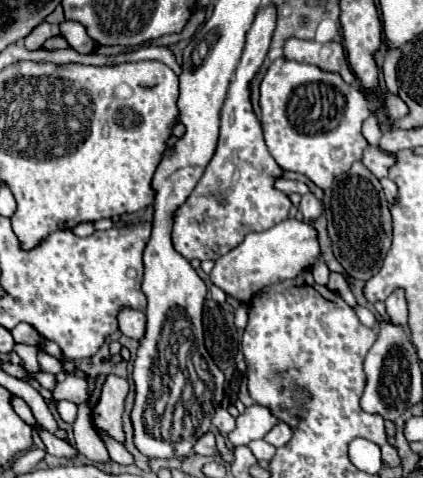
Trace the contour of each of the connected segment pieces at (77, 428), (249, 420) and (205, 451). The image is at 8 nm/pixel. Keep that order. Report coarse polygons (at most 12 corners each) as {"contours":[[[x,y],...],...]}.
{"contours":[[[79,406],[73,422],[75,448],[91,462],[109,462],[91,426],[91,408]],[[253,404],[237,416],[229,434],[233,446],[265,438],[279,418]],[[203,434],[193,450],[201,456],[217,454],[215,434]]]}

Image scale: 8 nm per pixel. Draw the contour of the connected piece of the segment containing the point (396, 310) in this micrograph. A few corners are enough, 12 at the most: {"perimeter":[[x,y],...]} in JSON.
{"perimeter":[[397,288],[387,300],[393,322],[407,324],[405,292]]}

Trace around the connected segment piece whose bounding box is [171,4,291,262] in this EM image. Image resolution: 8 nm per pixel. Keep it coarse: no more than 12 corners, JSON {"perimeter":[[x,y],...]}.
{"perimeter":[[267,4],[221,110],[219,144],[175,214],[185,260],[217,260],[287,218],[249,102],[275,30]]}

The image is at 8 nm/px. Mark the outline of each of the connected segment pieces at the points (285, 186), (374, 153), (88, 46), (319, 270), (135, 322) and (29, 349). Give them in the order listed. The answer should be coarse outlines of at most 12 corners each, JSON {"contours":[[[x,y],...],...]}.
{"contours":[[[279,178],[274,186],[290,195],[307,194],[305,183]],[[367,146],[363,164],[385,178],[397,162],[395,154],[379,146]],[[79,22],[59,24],[61,36],[81,54],[89,54],[95,42]],[[323,260],[311,266],[317,284],[325,286],[329,268]],[[123,306],[119,330],[135,340],[145,334],[145,314]],[[15,344],[13,348],[27,372],[37,372],[39,346]]]}

